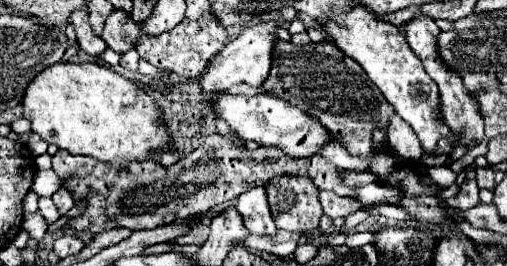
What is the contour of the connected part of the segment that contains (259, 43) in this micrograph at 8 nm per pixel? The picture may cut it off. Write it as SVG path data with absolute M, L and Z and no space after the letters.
M275 21L259 23L245 29L237 39L227 43L207 65L207 69L199 77L199 85L205 93L219 93L227 91L237 83L247 83L251 87L259 87L265 77L269 75L271 67L271 49L273 49L273 35L275 35Z

